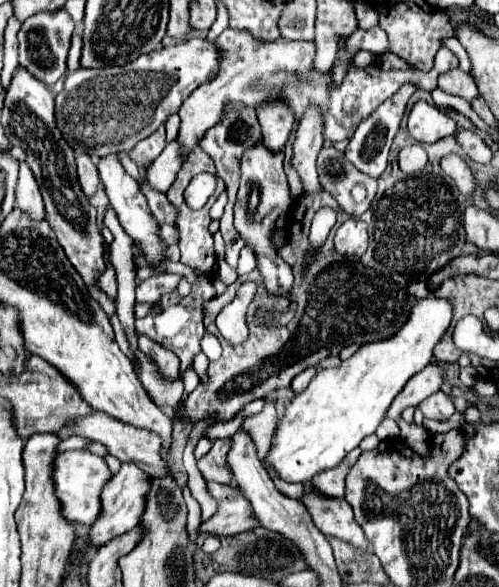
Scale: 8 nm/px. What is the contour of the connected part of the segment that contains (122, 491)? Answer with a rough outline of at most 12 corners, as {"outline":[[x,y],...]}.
{"outline":[[121,463],[101,493],[91,545],[131,531],[153,479]]}

